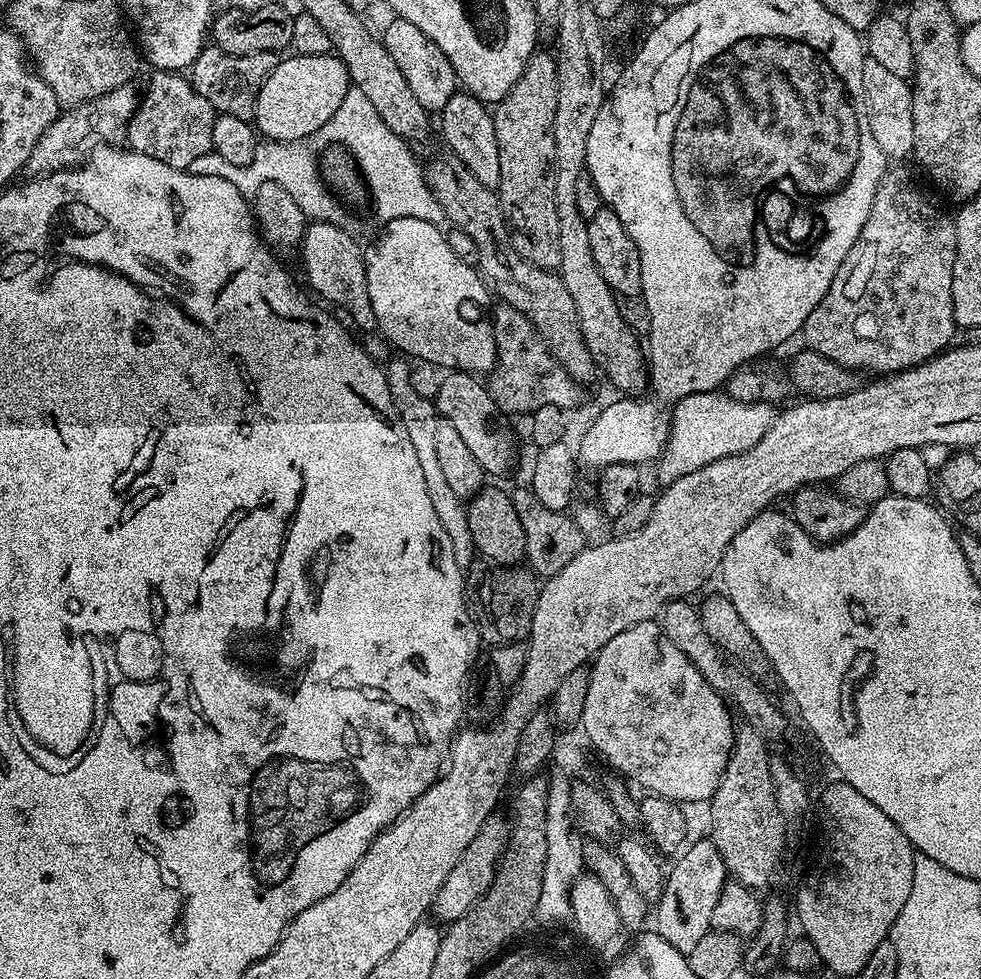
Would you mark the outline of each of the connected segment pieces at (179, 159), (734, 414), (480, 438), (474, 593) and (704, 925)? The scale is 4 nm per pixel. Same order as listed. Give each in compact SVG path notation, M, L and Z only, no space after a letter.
M159 70L151 74L148 89L139 97L136 112L128 124L127 147L138 154L158 158L158 162L166 162L166 166L186 170L194 158L202 158L202 154L212 151L218 113L206 98L202 98L202 94L198 94L198 90L194 90L191 79Z
M727 391L686 394L672 410L672 429L659 460L655 461L656 480L660 486L674 483L694 470L702 470L718 458L750 450L766 434L773 422L773 405L768 402L735 400Z
M452 370L445 376L434 395L437 413L454 426L487 475L504 473L514 460L514 436L509 417L500 411L492 393L473 373Z
M476 558L469 568L467 565L464 594L485 645L515 645L532 631L538 580L527 567L493 564L483 558Z
M704 838L690 844L675 857L676 865L667 869L661 898L654 904L654 930L662 938L666 938L666 942L670 942L674 950L685 954L694 950L702 936L712 928L710 914L726 883L724 859L712 845L711 839Z

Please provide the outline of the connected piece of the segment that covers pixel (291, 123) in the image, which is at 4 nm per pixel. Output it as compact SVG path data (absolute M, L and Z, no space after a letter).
M291 55L277 63L256 99L254 127L265 141L304 142L315 132L317 135L332 121L350 87L348 71L339 56Z

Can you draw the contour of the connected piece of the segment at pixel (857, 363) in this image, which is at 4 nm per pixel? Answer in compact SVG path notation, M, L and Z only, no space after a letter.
M892 166L885 171L883 178L880 180L878 190L874 194L874 202L870 206L870 214L866 218L866 226L862 226L862 234L858 234L858 238L854 242L854 246L850 246L850 254L846 254L846 258L842 262L842 266L838 266L838 274L834 274L834 282L830 282L830 290L826 290L826 294L822 298L822 302L818 302L818 306L814 306L814 310L806 318L806 322L804 323L802 329L802 337L804 336L805 342L808 343L805 345L807 345L811 351L822 354L826 358L830 358L834 362L838 362L847 368L851 368L853 370L861 370L860 368L865 368L866 371L872 372L868 374L891 374L893 372L902 372L906 368L915 368L916 365L924 363L925 360L932 359L933 356L939 356L941 352L945 351L945 349L953 343L952 335L957 335L958 332L956 327L956 319L954 318L954 310L952 309L952 279L954 278L954 258L956 257L956 221L951 215L947 216L942 209L935 208L935 206L928 201L927 194L924 193L918 185L916 185L916 180L912 177L911 170L904 167L908 166Z

